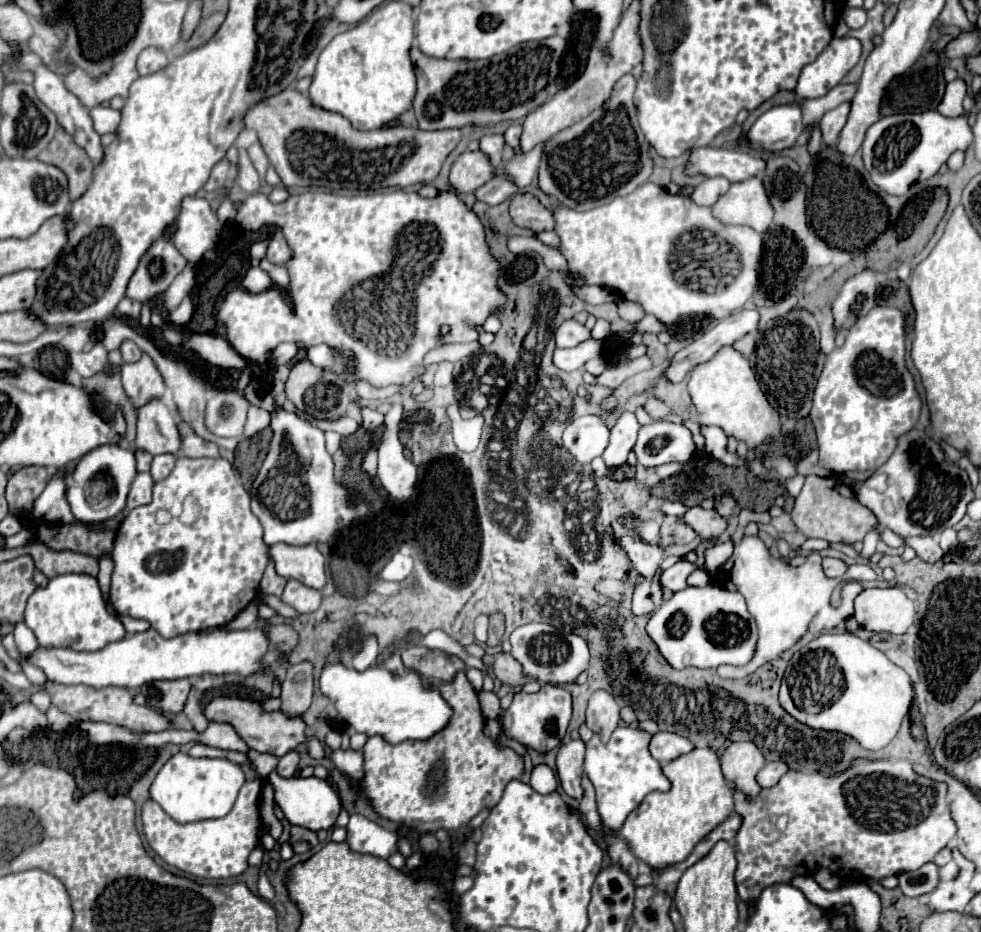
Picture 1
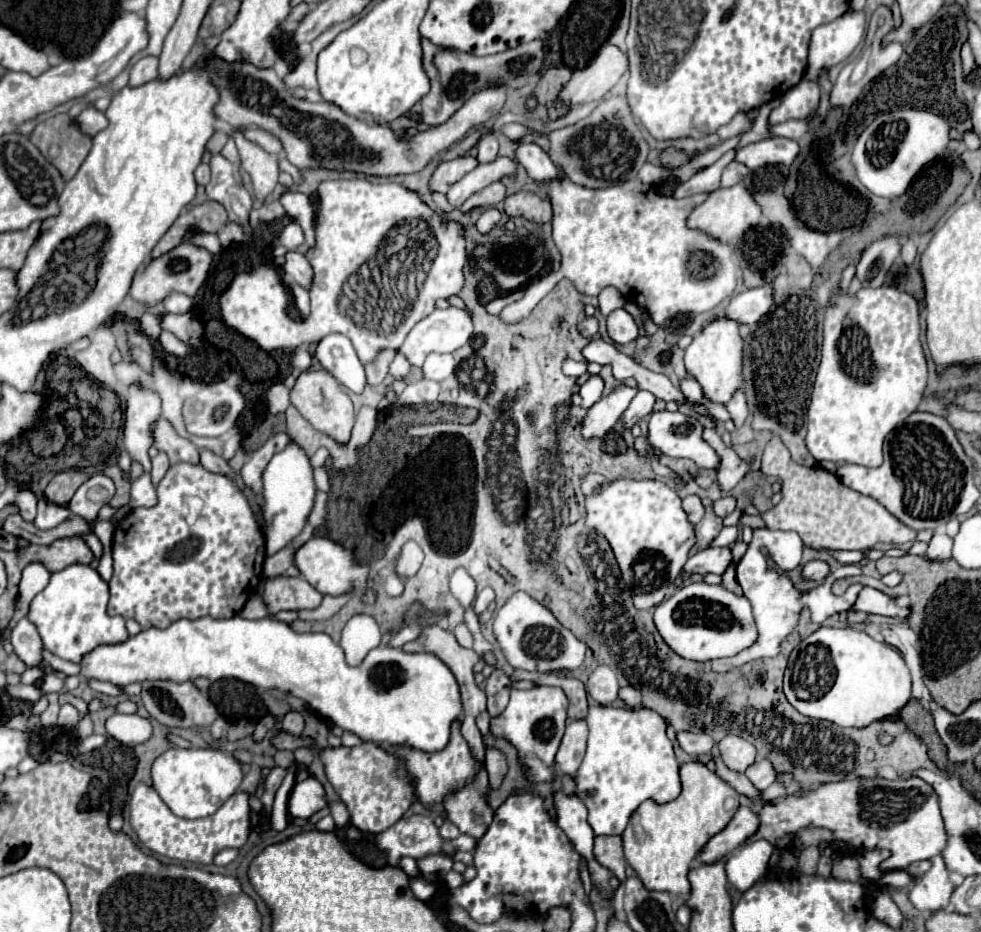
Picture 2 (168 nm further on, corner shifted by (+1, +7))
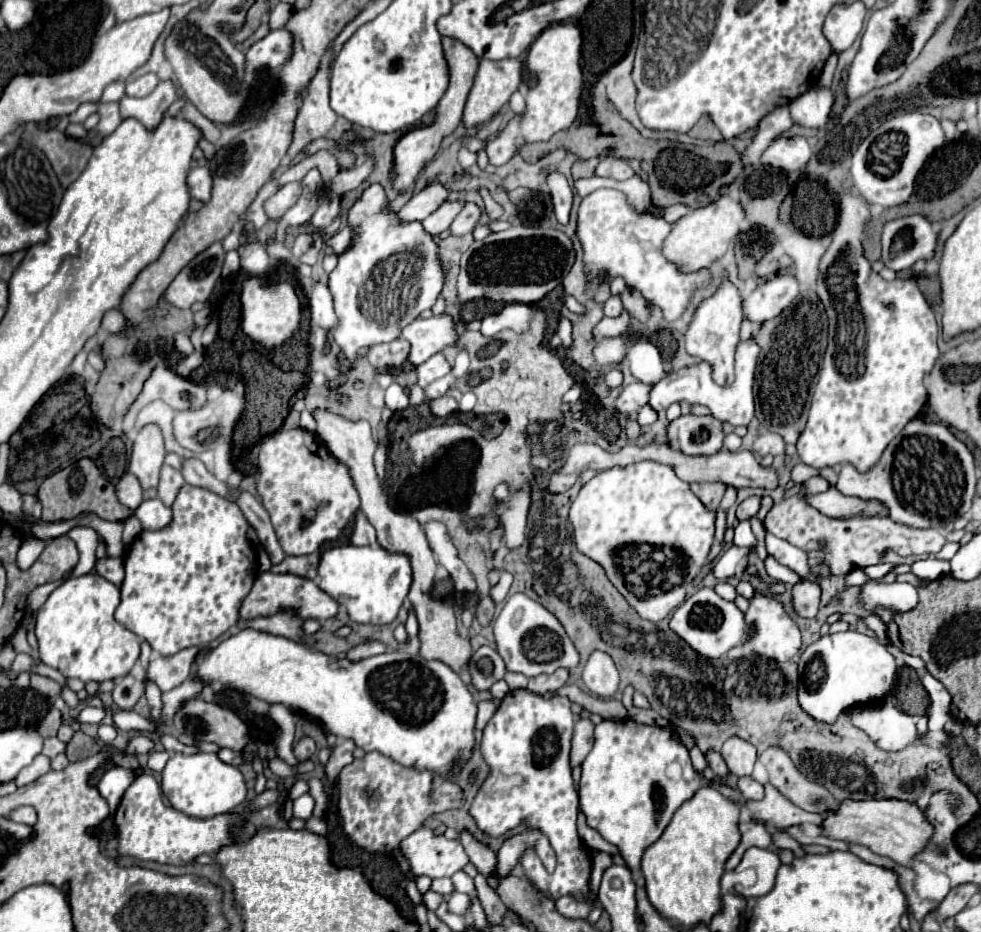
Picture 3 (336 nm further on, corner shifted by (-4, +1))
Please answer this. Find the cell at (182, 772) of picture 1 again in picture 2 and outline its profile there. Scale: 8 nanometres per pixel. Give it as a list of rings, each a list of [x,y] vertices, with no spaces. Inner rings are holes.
[[[169,748],[153,762],[151,778],[153,788],[173,814],[181,818],[207,818],[237,792],[243,772],[231,754],[215,748]]]

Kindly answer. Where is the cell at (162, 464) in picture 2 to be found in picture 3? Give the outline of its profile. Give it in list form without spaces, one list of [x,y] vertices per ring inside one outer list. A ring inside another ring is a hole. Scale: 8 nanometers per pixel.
[[[164,464],[162,474],[160,474],[160,484],[158,484],[158,498],[170,508],[184,484],[186,484],[186,480],[184,480],[182,472]]]

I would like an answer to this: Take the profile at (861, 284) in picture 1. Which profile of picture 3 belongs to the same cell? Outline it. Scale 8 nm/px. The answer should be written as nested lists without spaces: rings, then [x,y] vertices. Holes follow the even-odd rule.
[[[912,214],[912,216],[902,216],[884,226],[882,232],[882,258],[886,258],[888,268],[900,272],[906,268],[912,268],[916,260],[932,260],[936,254],[936,242],[938,242],[938,232],[934,230],[932,222],[922,216],[922,214]]]

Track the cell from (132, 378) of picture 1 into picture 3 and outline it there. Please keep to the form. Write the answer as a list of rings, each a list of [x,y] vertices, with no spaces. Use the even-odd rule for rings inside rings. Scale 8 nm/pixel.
[[[150,424],[142,428],[136,436],[130,464],[128,464],[128,470],[140,480],[142,490],[158,486],[158,476],[164,464],[164,456],[166,456],[166,450],[164,450],[164,442],[158,426]]]

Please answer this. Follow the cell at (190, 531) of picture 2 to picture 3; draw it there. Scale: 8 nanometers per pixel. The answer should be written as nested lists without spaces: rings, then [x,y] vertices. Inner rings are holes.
[[[186,484],[184,490],[180,490],[174,506],[172,506],[172,522],[170,526],[166,526],[164,530],[156,530],[156,532],[142,532],[132,544],[130,548],[126,550],[126,556],[124,556],[124,566],[126,566],[126,578],[124,578],[124,584],[120,588],[122,592],[122,602],[120,606],[116,608],[116,620],[126,626],[130,632],[134,632],[138,638],[146,640],[152,650],[156,650],[160,656],[172,656],[184,648],[190,648],[190,646],[204,646],[216,638],[220,638],[226,630],[230,628],[236,628],[236,622],[240,620],[240,614],[238,614],[238,606],[240,602],[244,600],[244,596],[248,594],[248,590],[252,588],[252,582],[256,578],[256,556],[246,540],[246,530],[248,530],[248,522],[244,518],[244,514],[240,512],[240,508],[232,502],[228,502],[226,498],[220,498],[218,494],[212,494],[210,490],[200,490],[196,486],[190,486]]]

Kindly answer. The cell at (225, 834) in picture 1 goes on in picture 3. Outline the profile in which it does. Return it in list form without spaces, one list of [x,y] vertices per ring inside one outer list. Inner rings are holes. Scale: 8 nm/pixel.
[[[140,774],[130,788],[124,792],[122,802],[114,814],[116,832],[118,832],[118,854],[132,856],[142,862],[160,862],[160,864],[190,864],[200,854],[214,854],[220,846],[232,842],[230,832],[236,824],[236,816],[220,814],[214,818],[192,818],[170,804],[166,804],[160,784],[150,774]]]

